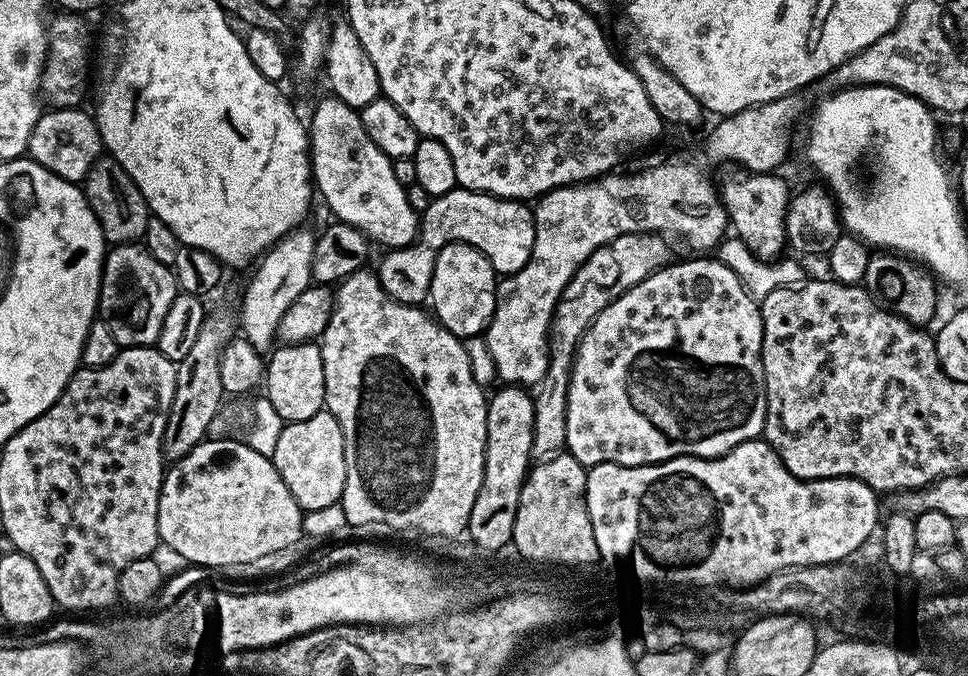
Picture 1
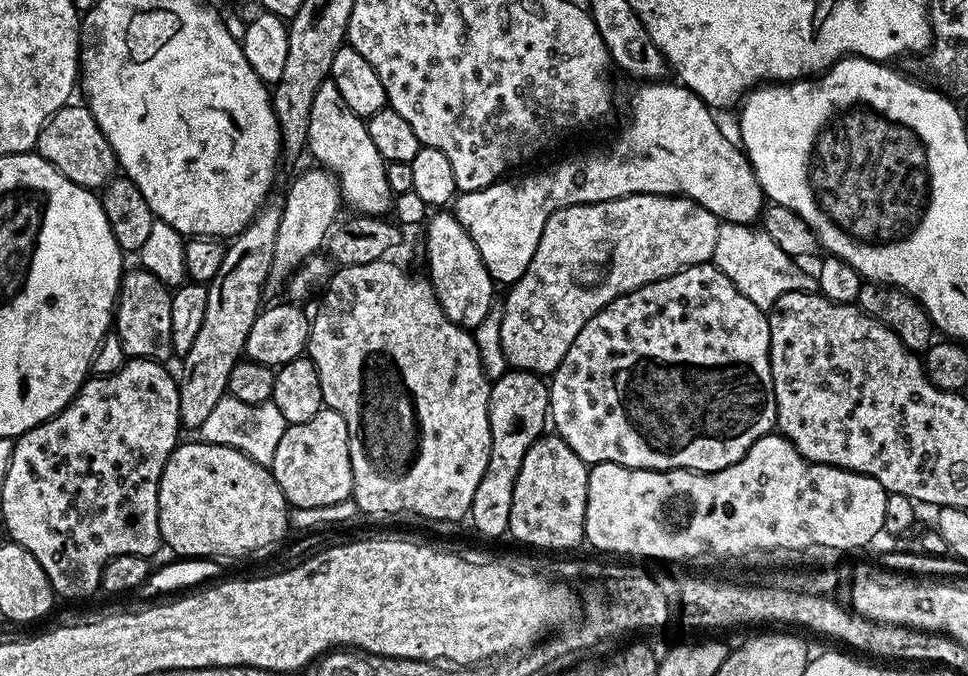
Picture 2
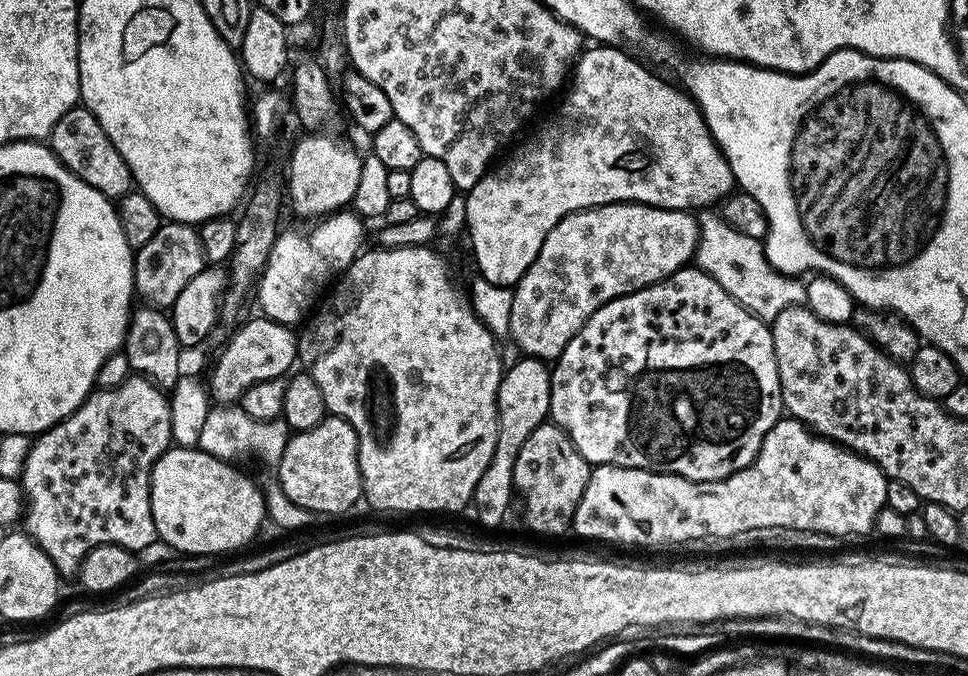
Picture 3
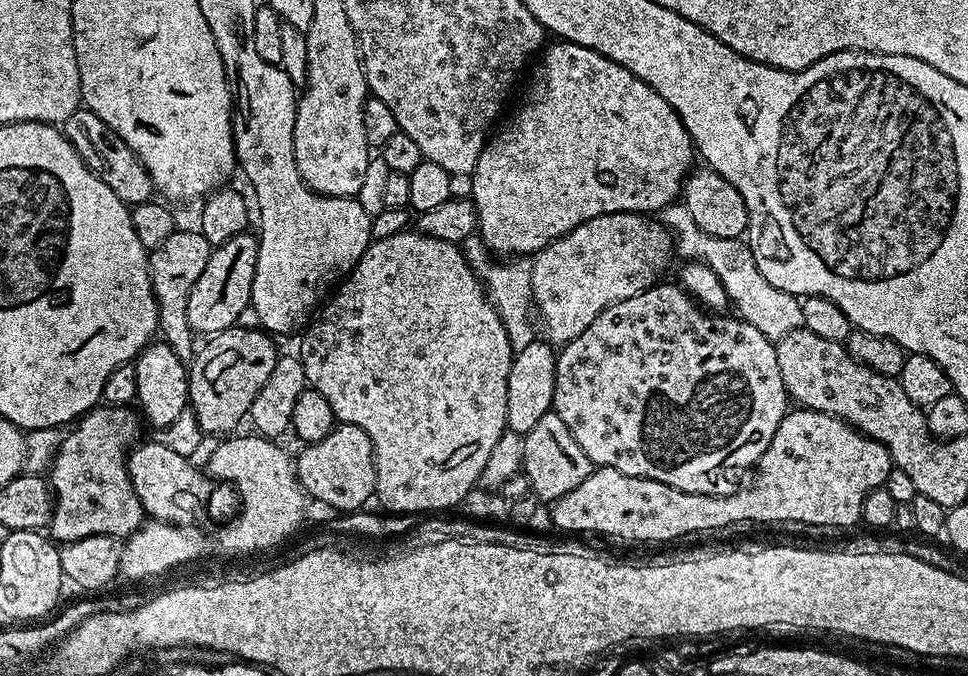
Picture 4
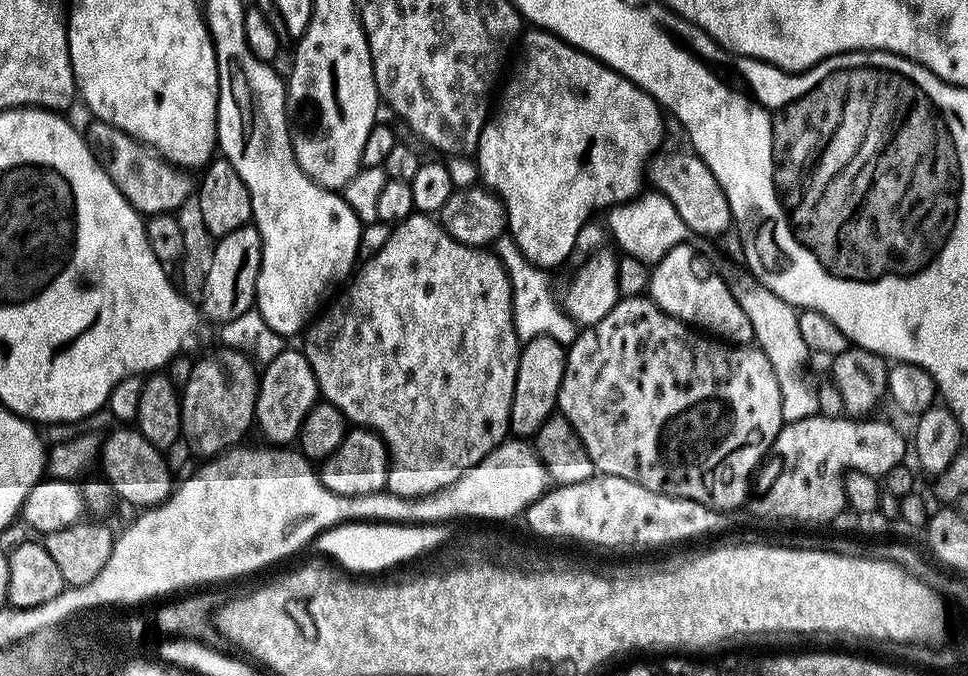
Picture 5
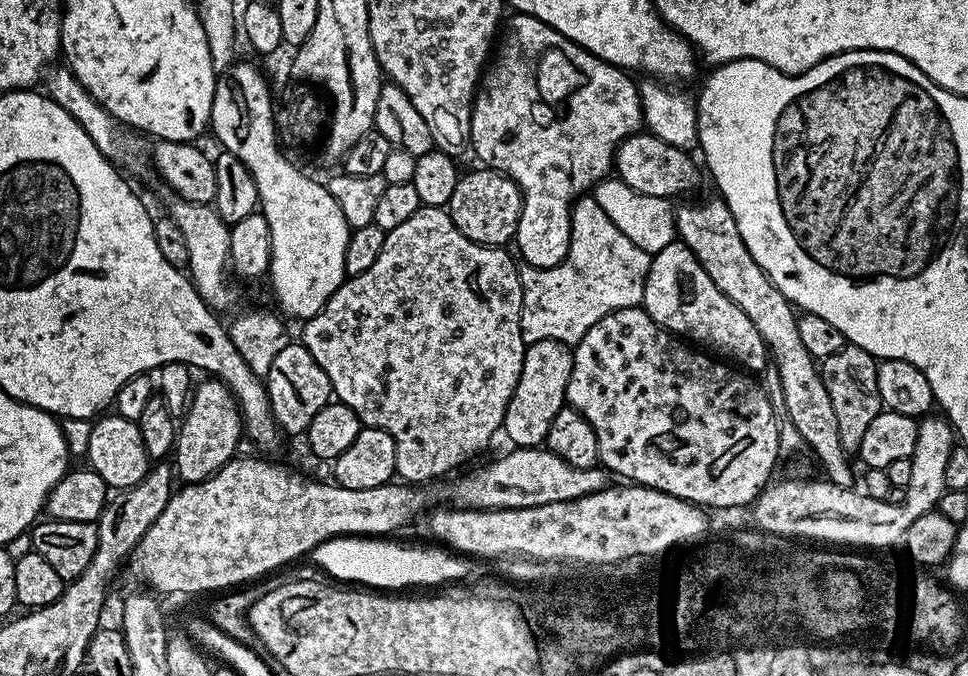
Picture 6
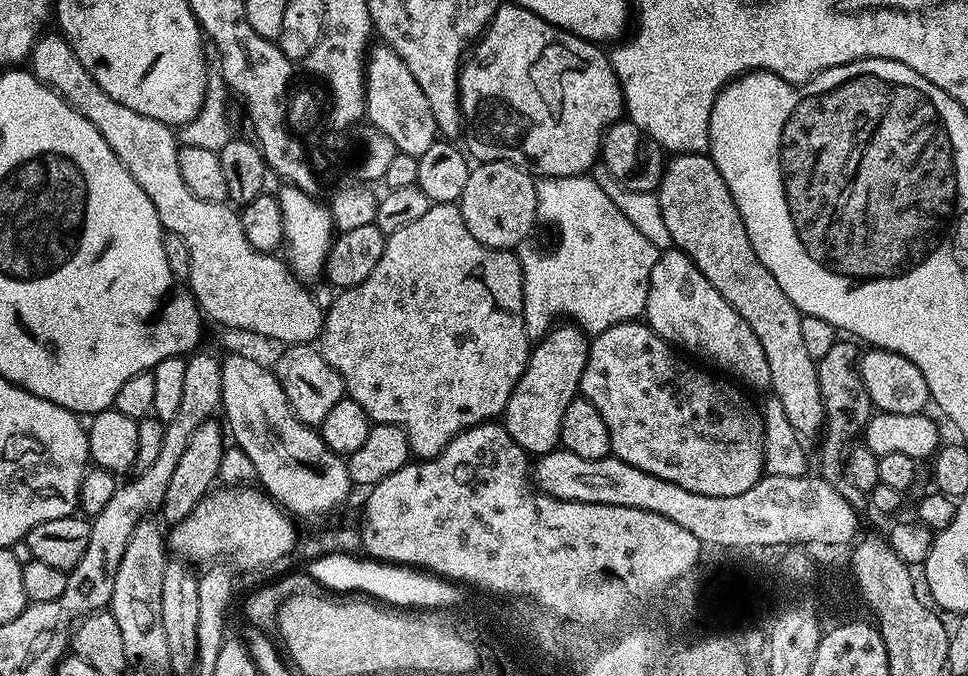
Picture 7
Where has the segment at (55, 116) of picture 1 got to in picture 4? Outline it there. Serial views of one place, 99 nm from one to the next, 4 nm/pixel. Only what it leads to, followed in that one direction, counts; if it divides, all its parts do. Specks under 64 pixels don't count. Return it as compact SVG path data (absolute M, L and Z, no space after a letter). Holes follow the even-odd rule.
M83 106L77 107L76 112L64 120L62 131L70 146L74 146L78 158L82 158L84 165L99 180L106 182L110 190L114 190L114 194L123 204L135 206L153 199L154 189L150 174L142 166L134 150L130 150L130 146L126 146L126 142L122 142L122 138L118 138L118 134L114 134L114 130L110 130L110 126L102 122L102 118L98 118L98 114Z

